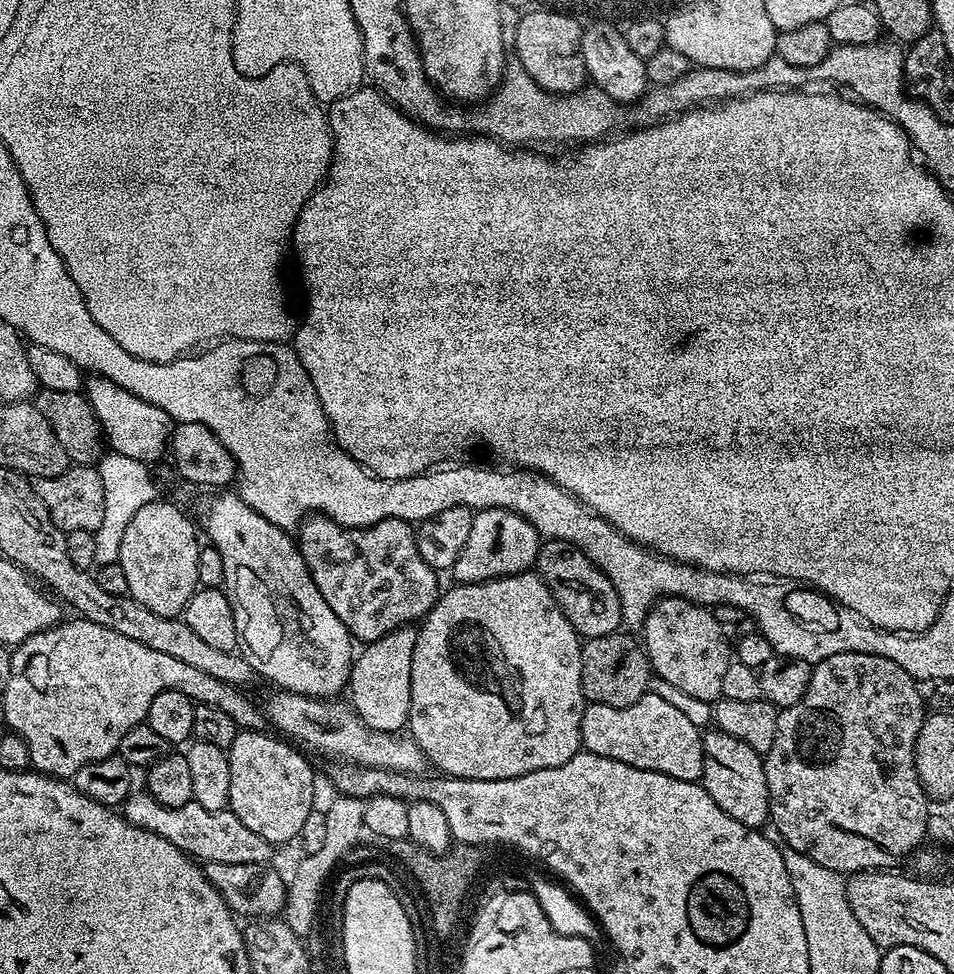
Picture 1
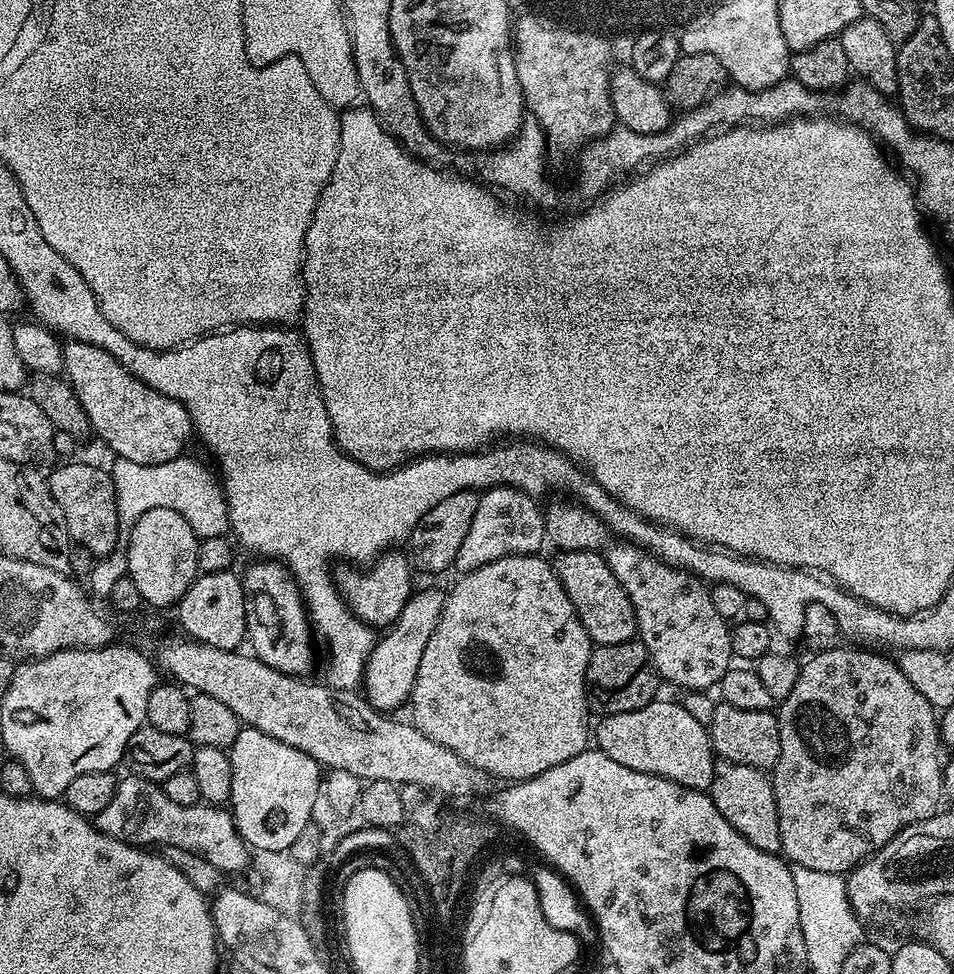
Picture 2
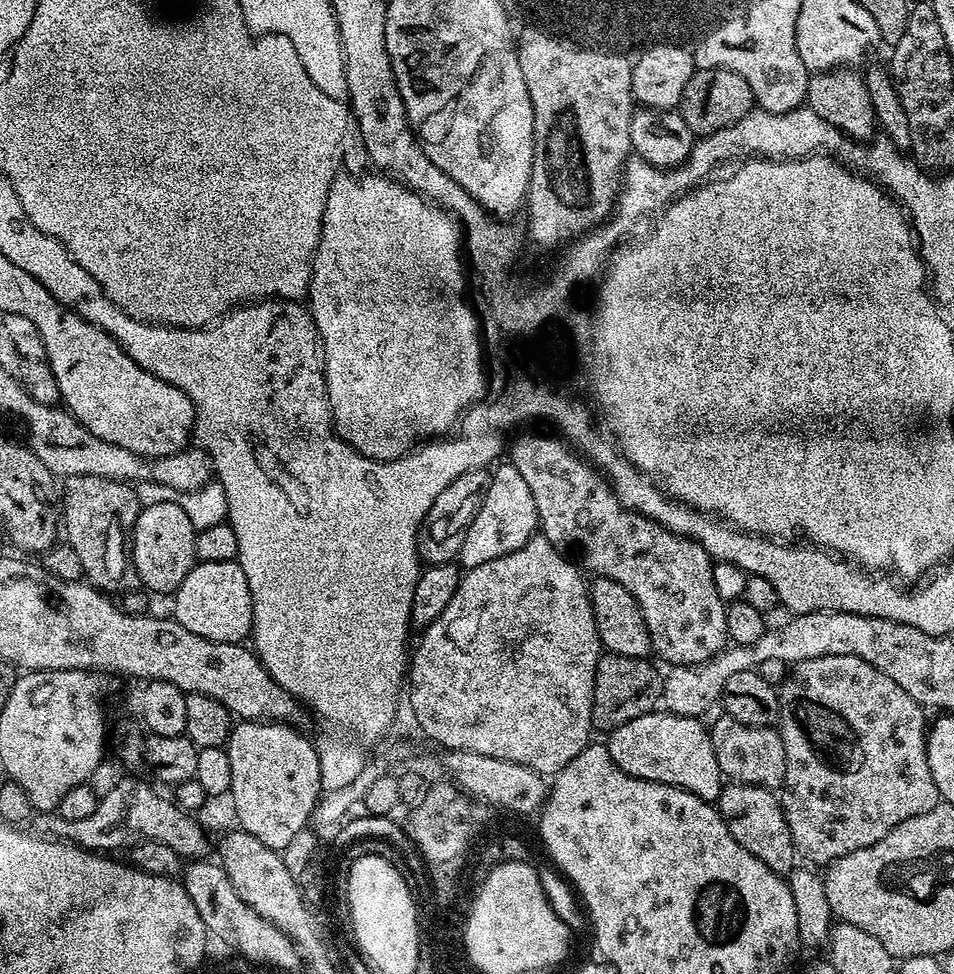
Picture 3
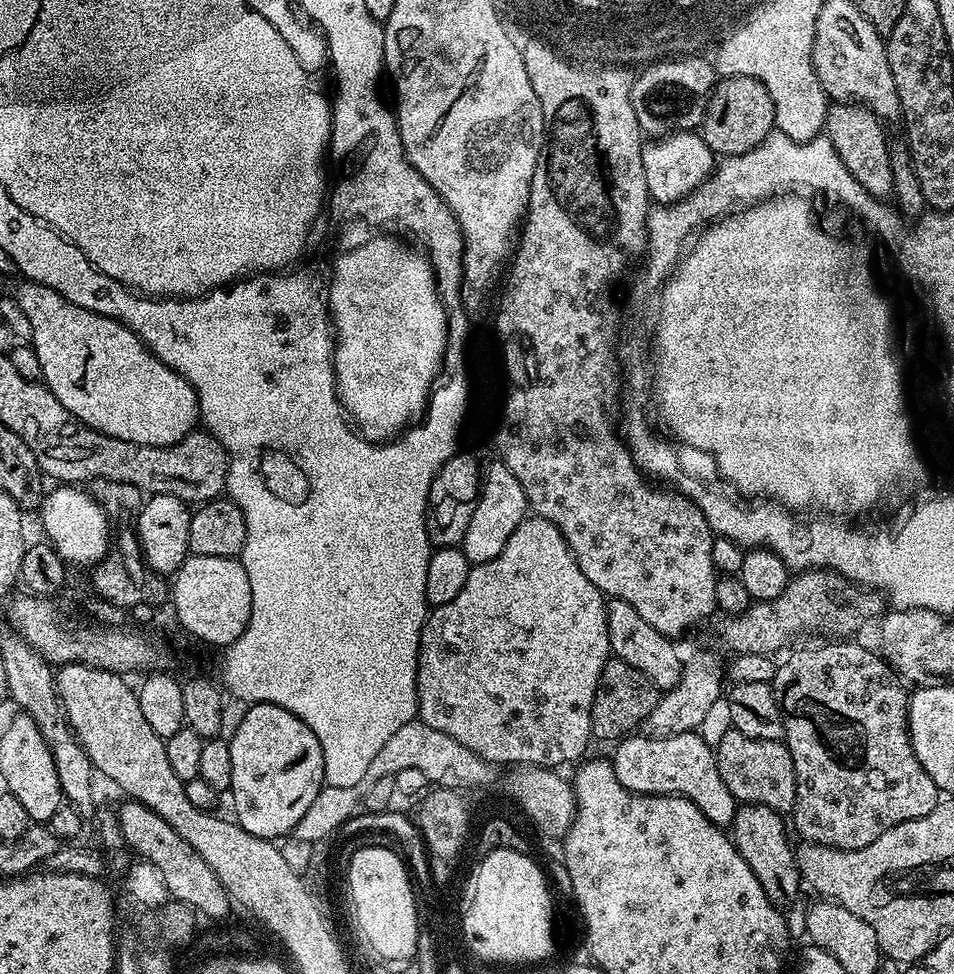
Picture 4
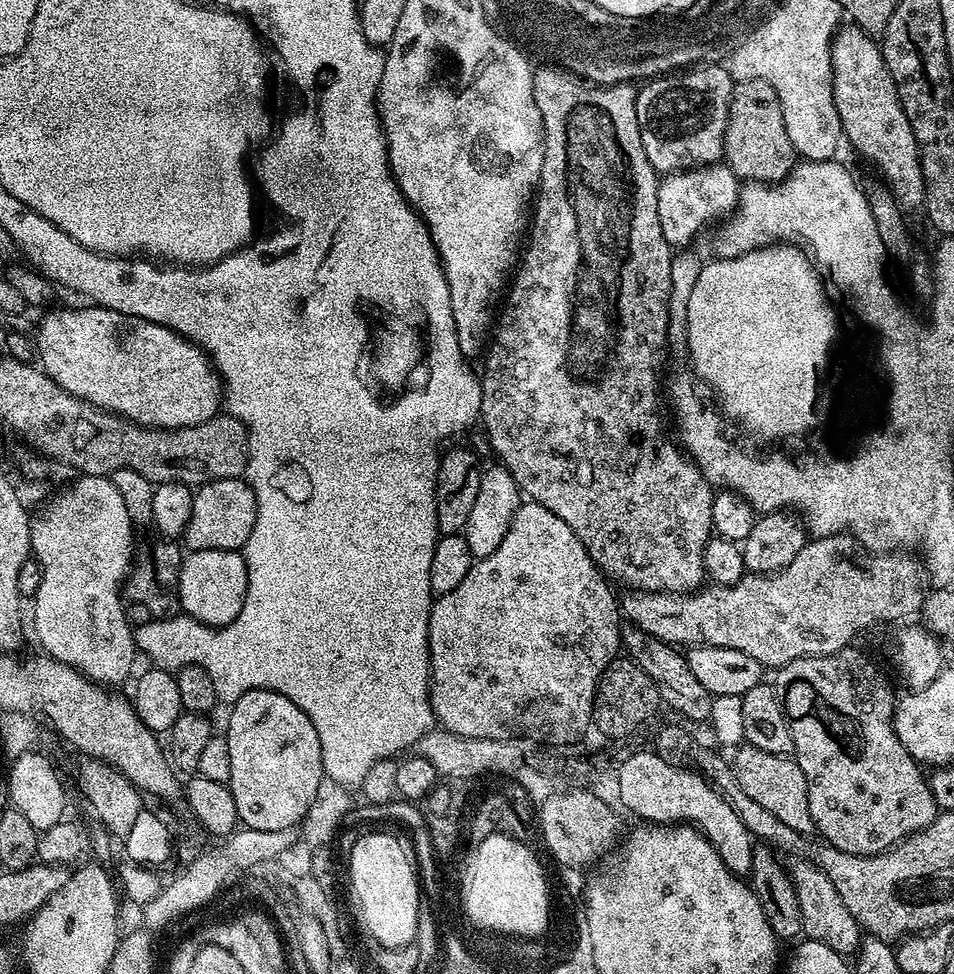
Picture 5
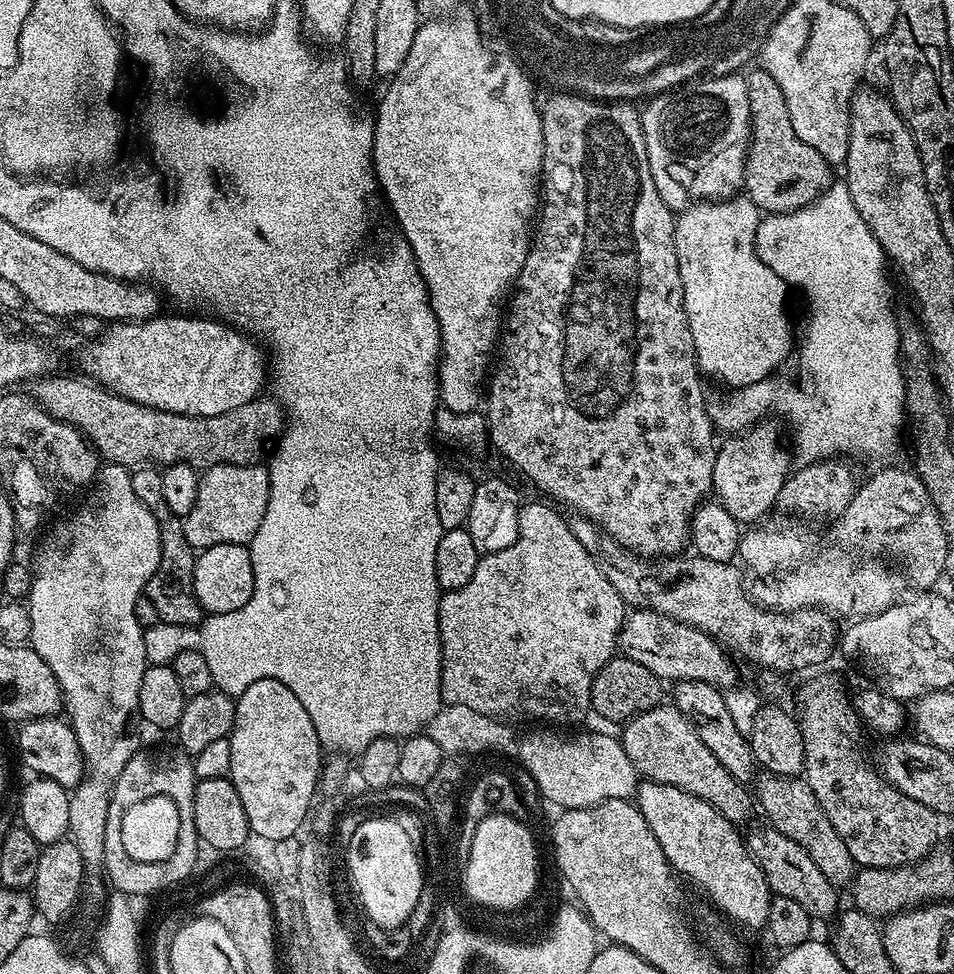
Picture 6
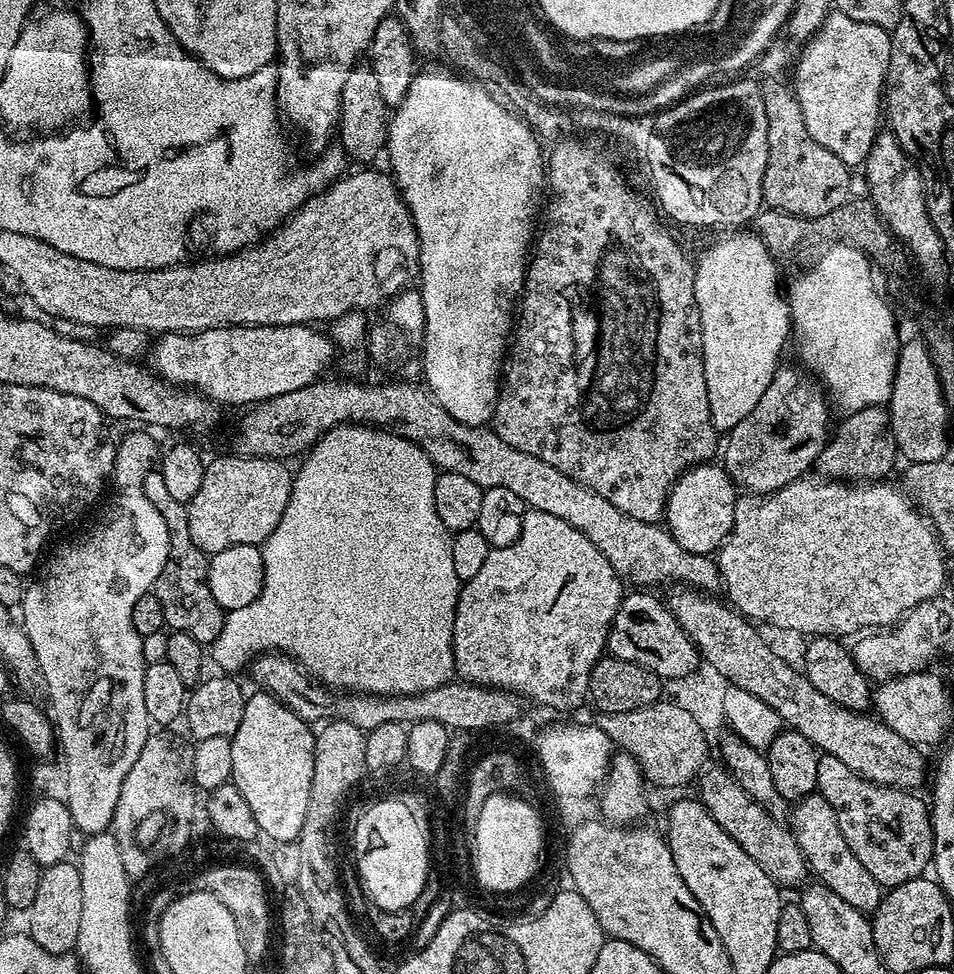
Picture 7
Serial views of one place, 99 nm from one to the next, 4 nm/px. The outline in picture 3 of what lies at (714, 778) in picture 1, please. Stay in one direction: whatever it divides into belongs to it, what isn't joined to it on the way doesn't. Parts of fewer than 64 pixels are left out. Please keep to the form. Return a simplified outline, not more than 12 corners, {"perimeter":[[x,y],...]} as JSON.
{"perimeter":[[728,782],[720,817],[775,872],[797,867],[773,789]]}

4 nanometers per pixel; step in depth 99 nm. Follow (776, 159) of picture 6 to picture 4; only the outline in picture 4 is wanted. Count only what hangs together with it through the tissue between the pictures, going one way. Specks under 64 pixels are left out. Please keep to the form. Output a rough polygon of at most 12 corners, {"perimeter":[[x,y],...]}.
{"perimeter":[[723,77],[700,135],[715,155],[740,156],[773,131],[764,83]]}

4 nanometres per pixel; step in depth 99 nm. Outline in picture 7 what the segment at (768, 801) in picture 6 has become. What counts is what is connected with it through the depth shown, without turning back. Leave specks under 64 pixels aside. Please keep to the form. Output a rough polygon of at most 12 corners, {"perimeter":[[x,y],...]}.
{"perimeter":[[813,794],[790,808],[811,875],[871,914],[882,885],[858,862],[834,806]]}

